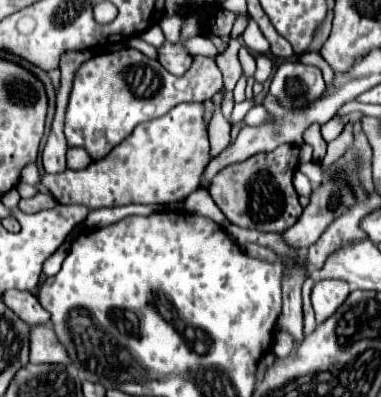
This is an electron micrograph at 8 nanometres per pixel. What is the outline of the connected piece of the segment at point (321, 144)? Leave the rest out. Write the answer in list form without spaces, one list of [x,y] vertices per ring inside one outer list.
[[[310,124],[310,126],[304,130],[304,142],[310,144],[310,146],[314,148],[314,156],[312,156],[312,160],[322,162],[322,158],[326,156],[326,140],[322,138],[322,134],[320,134],[320,126],[318,126],[318,124]]]

